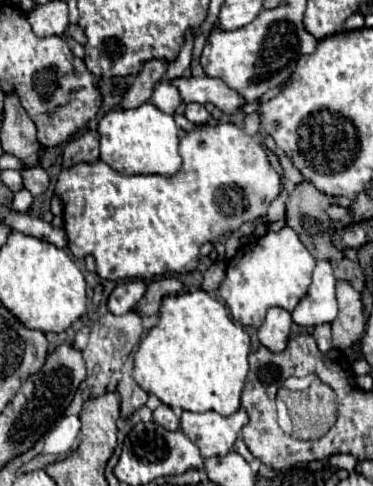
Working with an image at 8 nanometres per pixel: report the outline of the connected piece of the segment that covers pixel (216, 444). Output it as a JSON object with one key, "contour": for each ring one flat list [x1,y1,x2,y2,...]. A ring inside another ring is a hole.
{"contour":[[244,410,232,416,220,416,216,412,182,412,182,432,200,448,202,458,224,456,234,446,238,432,248,424]]}

